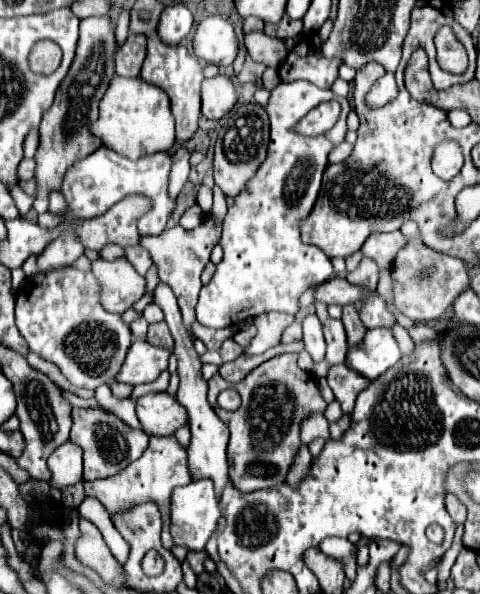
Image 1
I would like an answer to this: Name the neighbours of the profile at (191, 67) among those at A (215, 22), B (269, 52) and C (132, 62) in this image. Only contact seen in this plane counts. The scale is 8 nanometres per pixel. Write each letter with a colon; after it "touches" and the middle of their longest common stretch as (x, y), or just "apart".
A: touches (196, 55)
B: apart
C: touches (145, 55)

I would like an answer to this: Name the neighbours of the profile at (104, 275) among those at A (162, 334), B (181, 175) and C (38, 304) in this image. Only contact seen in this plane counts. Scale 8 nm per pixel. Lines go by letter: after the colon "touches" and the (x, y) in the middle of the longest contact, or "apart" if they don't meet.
A: apart
B: apart
C: touches (98, 296)

